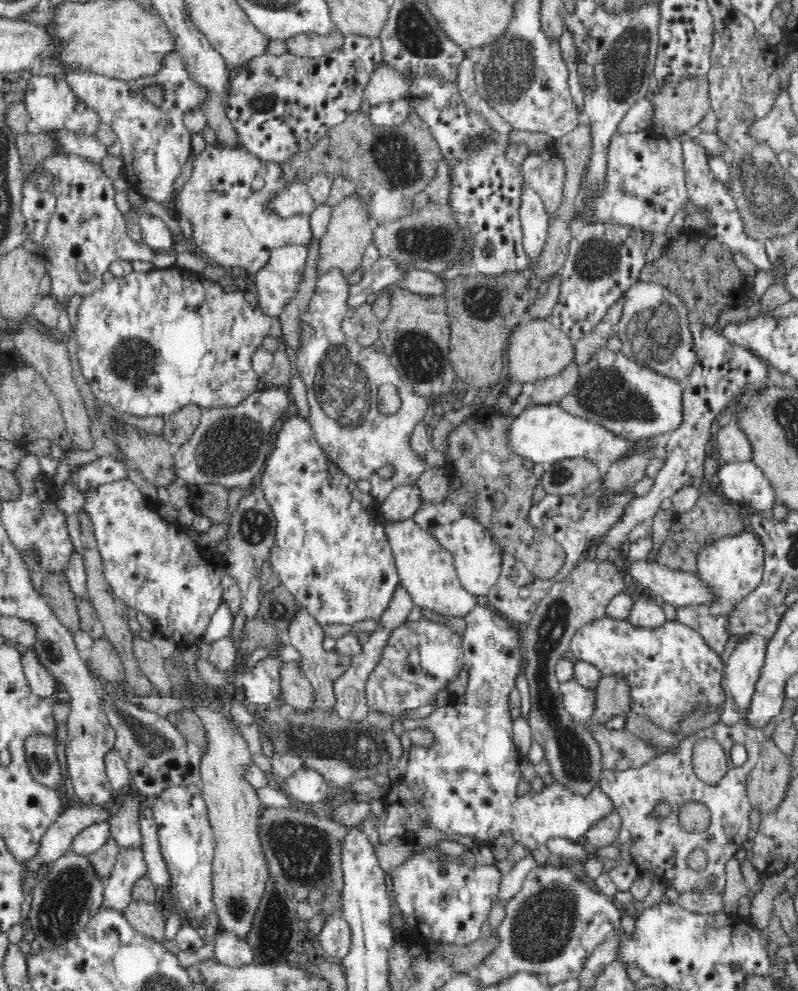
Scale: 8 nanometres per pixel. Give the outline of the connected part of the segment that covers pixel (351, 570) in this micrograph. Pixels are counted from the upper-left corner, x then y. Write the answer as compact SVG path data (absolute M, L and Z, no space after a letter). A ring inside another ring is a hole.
M297 413L282 424L277 433L276 448L266 459L260 487L276 520L276 536L269 559L284 587L322 627L328 624L354 626L360 620L377 619L400 582L379 502L370 492L363 493L356 481L322 453L308 419Z

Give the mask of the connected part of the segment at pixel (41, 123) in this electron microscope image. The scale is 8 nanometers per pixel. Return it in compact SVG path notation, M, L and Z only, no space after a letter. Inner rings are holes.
M35 73L28 80L24 97L28 113L30 113L31 124L34 128L47 131L67 131L78 135L95 136L108 155L119 158L122 154L122 145L117 134L105 128L104 123L98 115L82 102L81 98L71 89L71 86L64 80L59 80L56 76L39 75Z

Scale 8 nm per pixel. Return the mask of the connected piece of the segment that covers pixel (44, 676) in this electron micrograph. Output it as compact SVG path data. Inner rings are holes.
M26 648L22 652L22 669L31 692L43 697L56 697L58 684L42 663L35 648Z

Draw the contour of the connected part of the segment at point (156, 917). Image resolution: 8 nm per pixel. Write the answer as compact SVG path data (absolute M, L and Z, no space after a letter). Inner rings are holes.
M132 899L123 915L133 926L134 931L154 941L163 942L165 940L166 913L161 903Z

